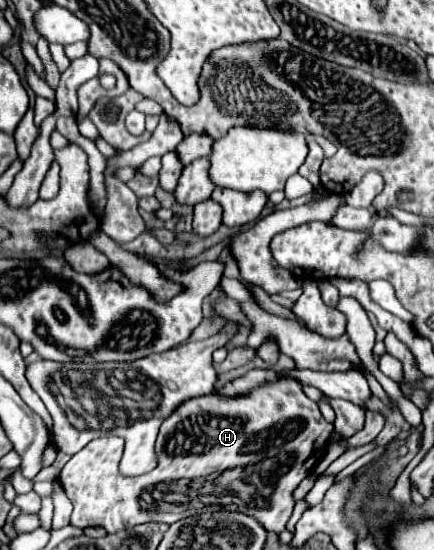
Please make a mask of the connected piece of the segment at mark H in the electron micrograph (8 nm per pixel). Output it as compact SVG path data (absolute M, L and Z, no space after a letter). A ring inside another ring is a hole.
M294 380L256 388L238 400L224 400L214 394L186 400L160 426L156 440L160 462L154 472L134 478L122 476L118 462L124 440L118 436L102 442L100 438L92 440L66 462L60 482L74 506L70 524L76 528L104 526L112 534L152 520L174 524L204 512L230 510L256 518L266 532L280 534L294 508L292 490L324 454L332 428L322 418L318 404ZM250 468L252 474L248 474ZM238 470L246 472L244 480L234 474ZM196 478L214 478L212 494L194 492L190 482ZM252 478L258 480L256 486L250 484Z

